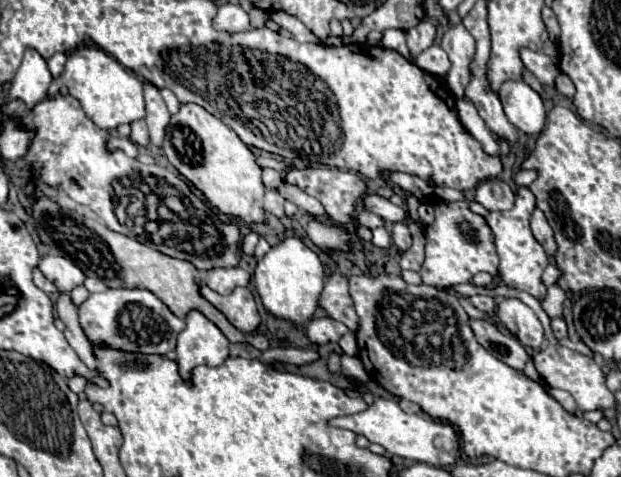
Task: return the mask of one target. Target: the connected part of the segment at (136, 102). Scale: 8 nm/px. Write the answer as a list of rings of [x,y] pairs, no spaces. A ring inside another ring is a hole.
[[[84,46],[74,50],[68,56],[66,70],[60,78],[52,80],[48,88],[48,98],[54,98],[62,86],[72,86],[72,94],[82,102],[86,116],[104,130],[116,130],[120,124],[132,124],[134,120],[144,118],[144,96],[142,96],[142,80],[132,72],[120,66],[110,54],[100,48]],[[86,80],[88,80],[88,96],[86,96]]]

